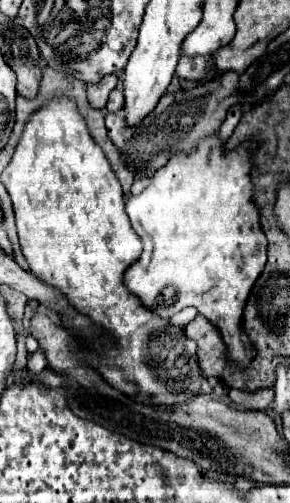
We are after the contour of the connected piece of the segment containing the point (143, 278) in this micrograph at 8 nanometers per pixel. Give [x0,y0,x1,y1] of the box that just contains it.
[123,136,267,364]

